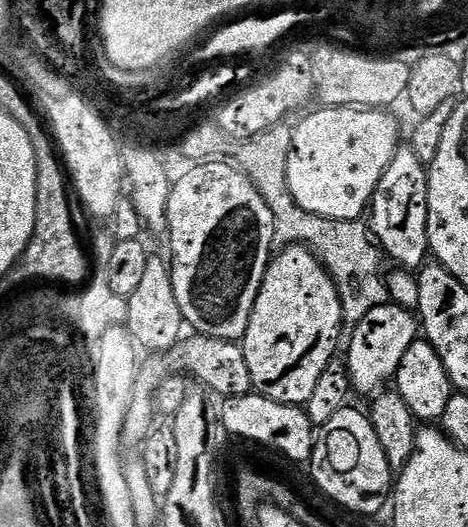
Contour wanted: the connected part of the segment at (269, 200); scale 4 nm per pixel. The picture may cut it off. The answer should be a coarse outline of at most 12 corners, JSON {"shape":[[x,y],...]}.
{"shape":[[293,129],[244,142],[236,164],[275,219],[278,246],[304,245],[341,292],[352,327],[390,304],[368,220],[332,221],[295,203]]}

